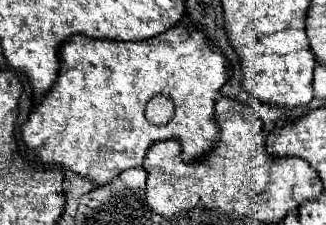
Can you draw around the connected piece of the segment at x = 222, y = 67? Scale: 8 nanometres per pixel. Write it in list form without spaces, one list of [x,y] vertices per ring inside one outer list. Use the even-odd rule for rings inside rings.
[[[182,23],[148,41],[108,41],[86,35],[72,35],[60,47],[58,79],[46,97],[34,107],[22,127],[24,143],[40,153],[48,165],[72,169],[88,177],[96,185],[110,183],[116,175],[130,167],[142,167],[148,147],[156,141],[176,139],[182,145],[182,159],[194,161],[214,149],[218,143],[214,103],[220,97],[222,85],[232,77],[232,65],[222,51],[212,49],[206,31],[198,27],[184,27]],[[168,95],[174,101],[176,113],[166,125],[152,125],[144,117],[144,107],[150,97]]]

